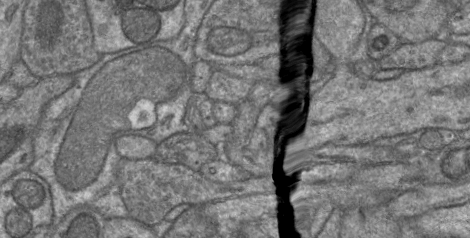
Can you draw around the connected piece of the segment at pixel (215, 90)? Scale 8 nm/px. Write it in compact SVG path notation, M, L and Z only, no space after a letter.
M214 69L204 95L215 101L237 105L248 98L254 82Z

